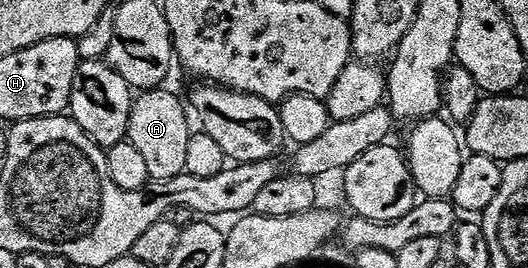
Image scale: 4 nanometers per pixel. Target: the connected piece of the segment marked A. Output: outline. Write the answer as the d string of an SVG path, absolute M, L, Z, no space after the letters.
M166 90L143 91L131 106L128 143L136 146L148 166L151 181L161 182L183 175L188 162L188 142L192 135L186 108L178 96Z

